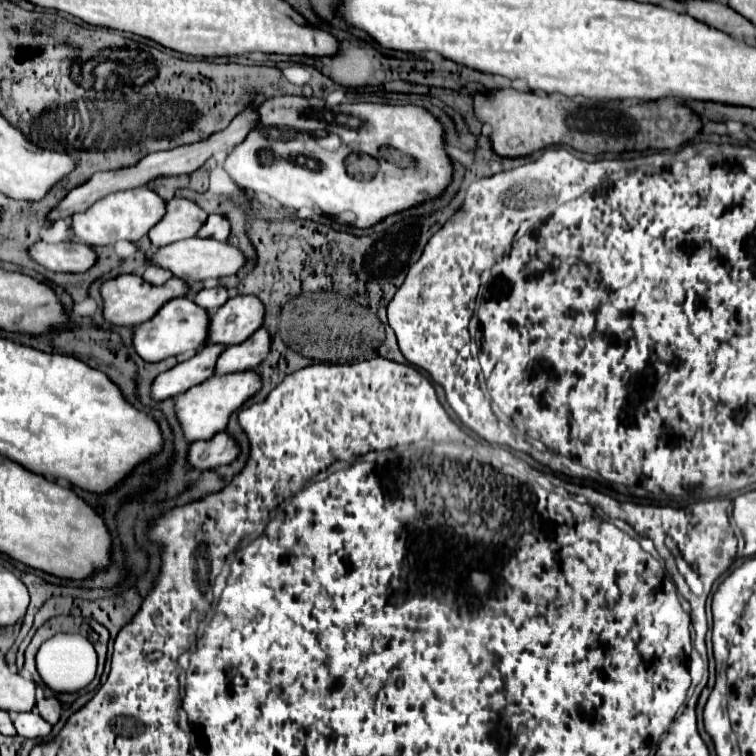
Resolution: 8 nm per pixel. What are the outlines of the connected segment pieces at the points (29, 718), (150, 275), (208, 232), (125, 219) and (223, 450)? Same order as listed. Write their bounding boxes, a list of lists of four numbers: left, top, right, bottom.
[[10,711,52,737],[142,265,172,285],[198,215,230,241],[72,185,166,245],[188,433,238,469]]

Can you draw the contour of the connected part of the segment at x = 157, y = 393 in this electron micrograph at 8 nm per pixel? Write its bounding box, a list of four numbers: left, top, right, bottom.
[150,345,222,401]

